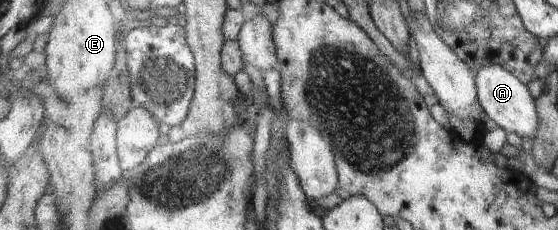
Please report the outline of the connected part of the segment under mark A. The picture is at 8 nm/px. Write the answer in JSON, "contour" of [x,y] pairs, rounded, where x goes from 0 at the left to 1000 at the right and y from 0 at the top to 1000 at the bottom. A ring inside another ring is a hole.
{"contour":[[[876,274],[875,291],[867,291],[867,300],[860,300],[853,348],[858,426],[873,500],[907,574],[914,570],[935,600],[948,596],[959,613],[970,522],[966,517],[962,435],[953,417],[948,374],[935,361],[919,313],[882,274]]]}

